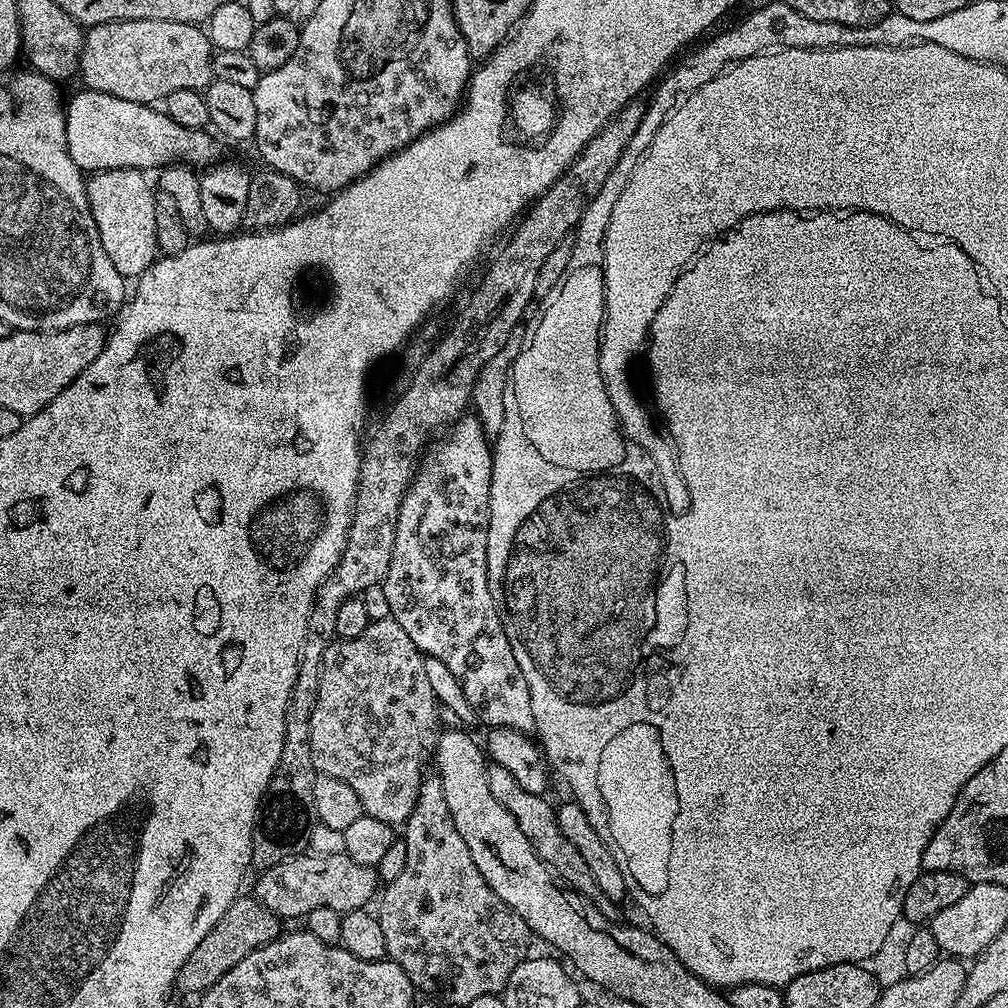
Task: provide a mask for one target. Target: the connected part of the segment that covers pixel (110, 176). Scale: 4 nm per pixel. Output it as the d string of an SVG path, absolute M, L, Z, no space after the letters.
M111 168L87 177L88 201L100 231L102 246L125 278L139 278L158 259L154 184L139 168Z

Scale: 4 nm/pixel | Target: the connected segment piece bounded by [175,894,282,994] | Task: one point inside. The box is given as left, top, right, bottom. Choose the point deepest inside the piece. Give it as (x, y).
(247, 925)

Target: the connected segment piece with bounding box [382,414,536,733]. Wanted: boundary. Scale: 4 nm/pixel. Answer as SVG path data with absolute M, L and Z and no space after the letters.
M474 414L461 416L444 434L445 436L436 445L433 443L423 453L418 464L418 471L413 475L412 481L409 482L408 489L404 492L404 497L400 503L390 570L384 575L382 581L386 599L392 612L391 619L396 620L398 626L402 626L402 630L406 630L406 634L410 634L410 642L414 642L414 646L418 646L418 650L423 652L425 657L438 658L438 662L443 662L450 669L450 674L454 674L454 678L458 678L458 682L462 686L462 694L466 694L470 706L475 708L476 720L479 723L484 723L484 726L488 728L509 728L510 730L531 733L535 729L536 723L534 722L534 710L530 706L530 690L526 686L526 678L518 666L518 658L514 658L514 650L506 638L502 613L497 608L496 600L492 597L492 591L488 585L488 507L490 506L493 445Z

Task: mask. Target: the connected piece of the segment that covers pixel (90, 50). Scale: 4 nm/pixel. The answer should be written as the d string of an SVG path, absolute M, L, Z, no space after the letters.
M161 20L106 22L85 31L78 76L84 79L85 89L156 106L174 90L199 92L207 88L214 79L213 51L207 31L195 24Z

